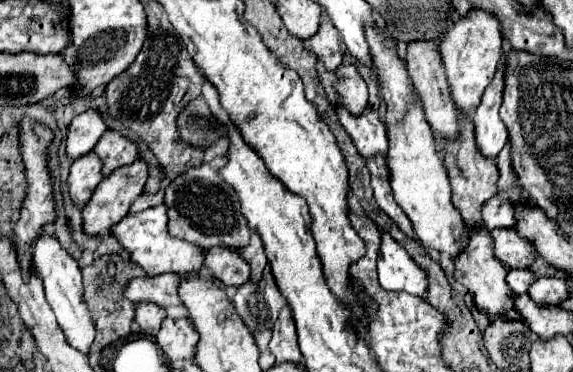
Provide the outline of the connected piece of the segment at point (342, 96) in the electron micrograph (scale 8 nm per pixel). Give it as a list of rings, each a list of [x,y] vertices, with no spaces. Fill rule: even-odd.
[[[347,64],[347,68],[337,68],[333,74],[337,78],[337,86],[325,88],[327,98],[331,104],[345,104],[355,116],[361,116],[367,104],[367,84],[357,72],[357,66]]]

